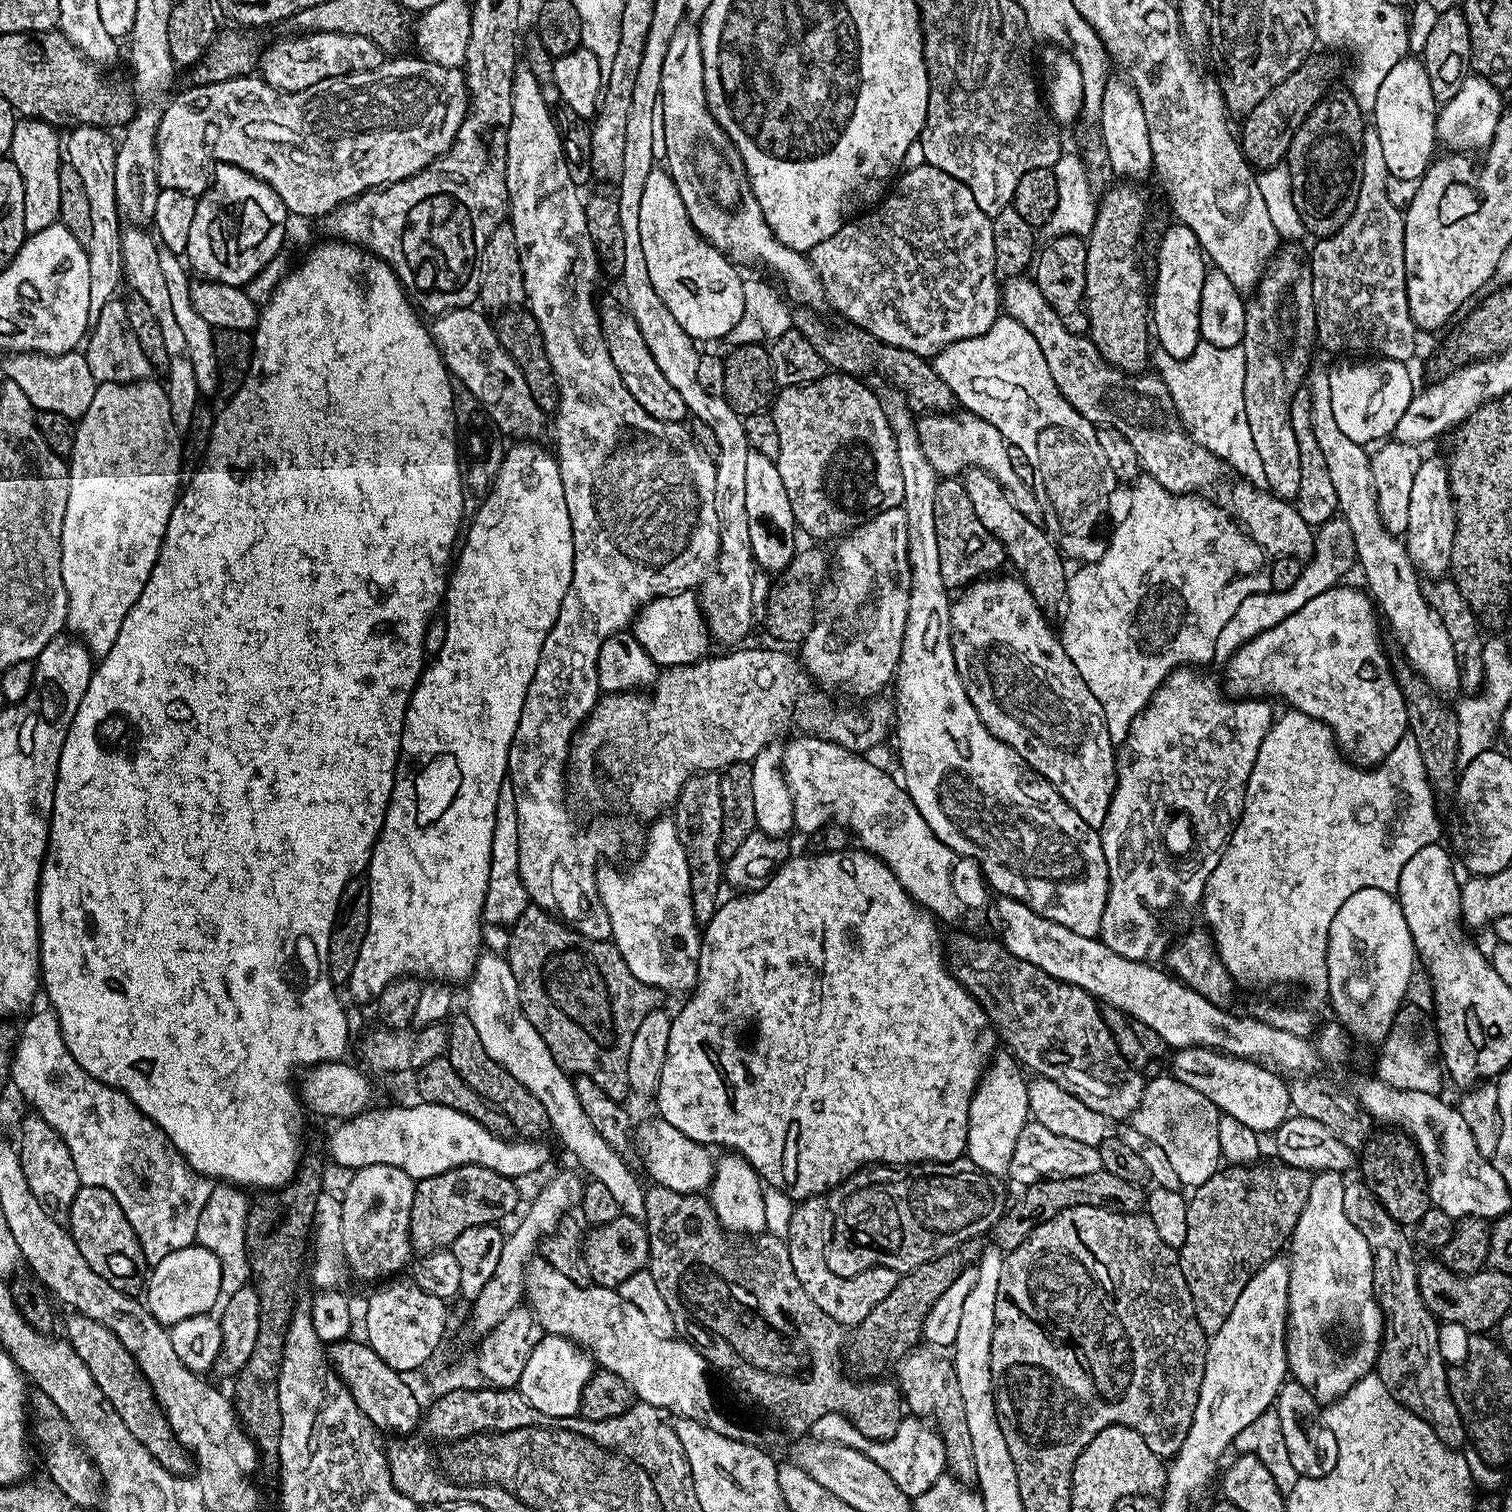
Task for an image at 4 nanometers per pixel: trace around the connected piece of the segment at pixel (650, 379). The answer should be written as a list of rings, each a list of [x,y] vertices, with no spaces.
[[[603,295],[599,299],[597,312],[602,326],[603,340],[607,344],[611,361],[619,377],[622,378],[623,385],[651,417],[658,418],[664,423],[683,423],[689,417],[689,411],[684,404],[682,394],[669,384],[664,372],[660,370],[646,346],[646,340],[638,329],[636,320],[620,302],[619,304],[612,297]]]

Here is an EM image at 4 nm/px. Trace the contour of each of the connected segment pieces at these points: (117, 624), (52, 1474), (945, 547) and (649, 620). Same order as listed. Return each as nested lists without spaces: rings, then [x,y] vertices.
[[[149,378],[134,384],[101,384],[97,383],[94,402],[90,402],[90,410],[81,416],[76,424],[76,441],[70,455],[69,467],[69,497],[66,499],[66,514],[62,518],[62,582],[66,586],[66,598],[68,599],[68,623],[69,633],[75,634],[83,640],[88,651],[93,657],[99,658],[110,654],[110,646],[114,646],[118,638],[118,630],[122,630],[122,622],[126,622],[126,614],[138,602],[146,582],[150,578],[153,566],[160,553],[160,547],[166,534],[166,526],[170,522],[170,514],[174,510],[181,491],[180,468],[182,469],[182,436],[178,431],[178,425],[170,414],[170,402],[167,391],[155,384],[155,379]]]
[[[36,1390],[30,1396],[30,1416],[36,1421],[31,1421],[30,1432],[34,1437],[34,1444],[40,1447],[44,1455],[44,1464],[48,1467],[48,1476],[51,1487],[57,1488],[63,1496],[68,1496],[78,1506],[92,1510],[102,1500],[102,1481],[100,1471],[88,1456],[88,1453],[81,1450],[76,1443],[76,1436],[70,1430],[70,1422],[54,1406],[54,1402],[42,1391]]]
[[[944,478],[936,485],[936,501],[934,502],[934,518],[938,534],[938,554],[942,582],[949,590],[960,590],[965,586],[987,577],[1000,563],[1005,563],[1004,546],[994,539],[978,522],[974,514],[974,506],[970,506],[970,498],[966,494],[963,483],[956,478]]]
[[[692,590],[659,596],[645,604],[636,613],[634,635],[646,650],[646,654],[650,654],[650,658],[658,666],[672,668],[683,664],[696,664],[699,660],[705,659],[710,652],[708,624],[697,593]]]

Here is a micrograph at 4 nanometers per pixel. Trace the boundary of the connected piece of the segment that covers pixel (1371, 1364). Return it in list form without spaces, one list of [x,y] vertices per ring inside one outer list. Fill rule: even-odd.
[[[1317,1171],[1315,1175],[1312,1177],[1312,1185],[1310,1186],[1310,1198],[1306,1198],[1306,1206],[1302,1210],[1302,1214],[1298,1218],[1298,1226],[1294,1231],[1292,1231],[1292,1238],[1290,1241],[1290,1249],[1292,1248],[1292,1256],[1290,1255],[1290,1267],[1288,1269],[1288,1273],[1290,1274],[1290,1290],[1288,1291],[1288,1322],[1300,1322],[1302,1326],[1306,1326],[1306,1322],[1308,1322],[1308,1326],[1310,1326],[1310,1330],[1308,1332],[1288,1332],[1286,1337],[1286,1343],[1288,1345],[1288,1370],[1293,1381],[1301,1383],[1302,1386],[1308,1388],[1310,1394],[1313,1398],[1319,1402],[1321,1405],[1327,1406],[1332,1403],[1333,1400],[1337,1400],[1339,1396],[1345,1396],[1349,1392],[1350,1389],[1354,1387],[1354,1385],[1359,1382],[1360,1377],[1369,1375],[1375,1369],[1376,1359],[1380,1357],[1380,1350],[1354,1350],[1354,1354],[1352,1356],[1346,1356],[1346,1352],[1344,1352],[1344,1356],[1340,1356],[1340,1352],[1336,1352],[1336,1350],[1332,1350],[1332,1348],[1336,1348],[1336,1346],[1328,1346],[1330,1342],[1322,1342],[1322,1332],[1328,1332],[1328,1330],[1322,1330],[1322,1328],[1326,1328],[1326,1322],[1322,1322],[1322,1316],[1328,1316],[1328,1320],[1334,1320],[1336,1316],[1340,1318],[1340,1310],[1342,1310],[1342,1298],[1346,1298],[1348,1300],[1348,1304],[1346,1306],[1352,1306],[1350,1310],[1352,1310],[1352,1314],[1356,1316],[1358,1314],[1358,1308],[1354,1308],[1354,1302],[1360,1302],[1362,1304],[1362,1308],[1366,1308],[1366,1312],[1370,1314],[1362,1314],[1362,1326],[1366,1326],[1366,1322],[1372,1326],[1372,1340],[1374,1340],[1374,1336],[1376,1336],[1376,1330],[1384,1330],[1384,1318],[1378,1318],[1378,1313],[1381,1312],[1380,1304],[1376,1301],[1376,1294],[1373,1292],[1372,1287],[1374,1286],[1374,1266],[1372,1265],[1373,1252],[1370,1248],[1370,1242],[1367,1241],[1366,1237],[1364,1237],[1364,1232],[1362,1230],[1358,1230],[1357,1226],[1354,1226],[1353,1222],[1350,1222],[1348,1217],[1346,1216],[1345,1203],[1343,1202],[1343,1190],[1346,1183],[1346,1176],[1343,1172],[1327,1172],[1327,1171]],[[1348,1284],[1358,1284],[1358,1298],[1356,1298],[1356,1290],[1352,1292],[1352,1290],[1346,1290],[1348,1288]]]

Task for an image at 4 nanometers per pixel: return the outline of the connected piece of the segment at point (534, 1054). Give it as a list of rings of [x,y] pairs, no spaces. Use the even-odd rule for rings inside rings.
[[[482,954],[476,959],[476,968],[473,970],[468,987],[468,1008],[466,1014],[470,1022],[474,1022],[474,1030],[478,1030],[478,1038],[482,1038],[482,1050],[498,1066],[502,1066],[538,1102],[542,1102],[542,1110],[546,1110],[551,1131],[556,1131],[558,1139],[564,1143],[568,1152],[576,1155],[576,1160],[589,1173],[593,1180],[601,1180],[610,1190],[614,1202],[618,1202],[621,1213],[633,1216],[638,1221],[644,1220],[645,1185],[640,1185],[635,1174],[632,1173],[632,1164],[623,1160],[616,1151],[594,1130],[594,1125],[586,1118],[582,1105],[578,1102],[578,1094],[570,1079],[569,1073],[558,1066],[558,1062],[546,1046],[546,1042],[534,1026],[525,1018],[520,1008],[520,999],[516,989],[516,979],[510,970],[504,956]]]

